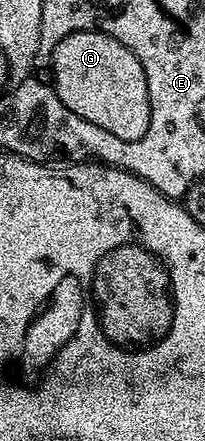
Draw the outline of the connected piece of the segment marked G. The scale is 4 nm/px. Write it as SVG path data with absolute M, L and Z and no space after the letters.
M77 30L59 41L50 59L50 68L55 85L53 93L58 102L76 116L83 117L89 124L97 125L123 141L139 140L147 133L151 109L146 73L138 55L131 53L122 42L102 31Z

